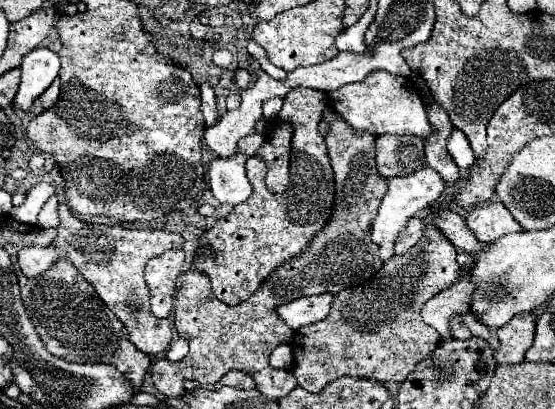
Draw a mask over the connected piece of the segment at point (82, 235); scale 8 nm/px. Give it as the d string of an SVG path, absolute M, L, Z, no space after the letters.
M59 205L59 227L57 239L51 247L29 247L19 251L19 267L23 275L37 277L47 271L57 259L69 259L79 273L95 287L97 295L103 303L117 315L117 319L127 327L131 343L147 353L157 355L170 347L172 341L172 324L169 319L157 319L151 313L149 289L145 283L145 265L149 259L165 253L167 249L175 249L183 245L183 237L169 231L145 229L131 231L121 225L87 225L71 215L67 205Z

